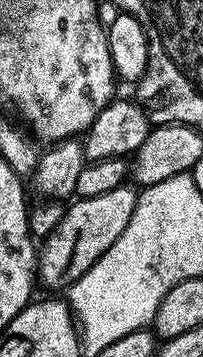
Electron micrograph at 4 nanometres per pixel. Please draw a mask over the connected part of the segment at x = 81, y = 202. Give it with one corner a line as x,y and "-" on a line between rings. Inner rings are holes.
122,185
102,195
77,197
65,207
63,217
51,233
40,240
37,252
36,274
49,287
68,288
75,282
127,229
127,221
131,221
131,213
135,213
135,201
138,188
133,185

